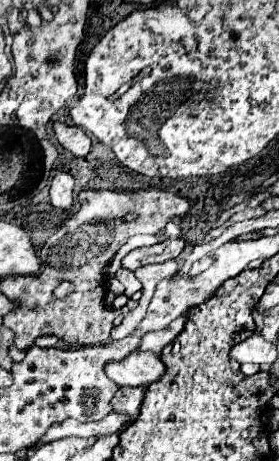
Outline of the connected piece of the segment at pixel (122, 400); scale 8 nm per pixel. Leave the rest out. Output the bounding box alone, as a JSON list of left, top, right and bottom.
[113,387,145,417]

